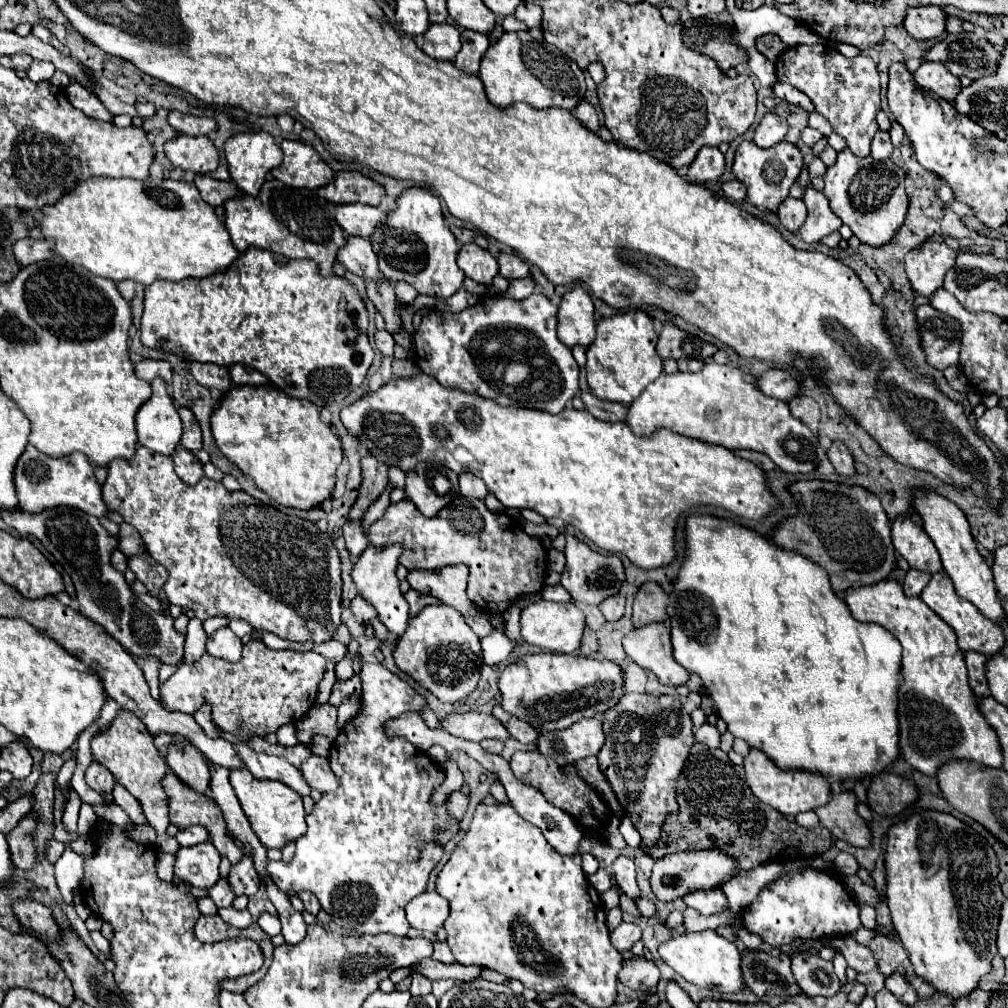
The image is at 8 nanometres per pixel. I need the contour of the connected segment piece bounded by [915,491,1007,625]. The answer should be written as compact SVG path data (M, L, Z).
M915 491L915 509L923 519L923 529L927 531L927 535L931 537L931 541L935 543L935 547L941 555L943 569L951 577L957 595L967 599L969 603L973 603L993 623L1005 625L1007 615L1005 615L1005 609L1001 605L1001 599L997 597L993 577L991 577L991 569L975 547L975 541L969 533L969 523L967 523L965 513L953 501L941 497L935 491L921 491L921 493L923 495L917 497L917 491Z

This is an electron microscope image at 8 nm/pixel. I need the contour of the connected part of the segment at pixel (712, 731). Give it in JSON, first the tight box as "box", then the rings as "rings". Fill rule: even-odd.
{"box":[695,723,721,747],"rings":[[[703,723],[697,731],[695,731],[695,741],[699,741],[699,743],[705,743],[707,747],[719,747],[719,737],[721,737],[721,733],[713,727],[713,725],[709,725],[709,723]]]}

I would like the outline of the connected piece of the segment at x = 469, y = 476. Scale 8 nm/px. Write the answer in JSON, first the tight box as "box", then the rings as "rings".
{"box":[459,473,487,499],"rings":[[[459,473],[459,491],[463,497],[485,499],[485,495],[487,495],[483,481],[479,481],[479,477],[475,477],[473,473]]]}

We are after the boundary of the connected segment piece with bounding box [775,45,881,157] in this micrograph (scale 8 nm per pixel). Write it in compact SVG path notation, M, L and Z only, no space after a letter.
M797 45L781 53L775 67L777 79L803 91L813 101L815 109L831 123L835 133L847 139L847 147L857 157L869 155L871 139L879 129L875 115L881 109L879 73L871 57L861 53L853 59L847 59L827 45Z

